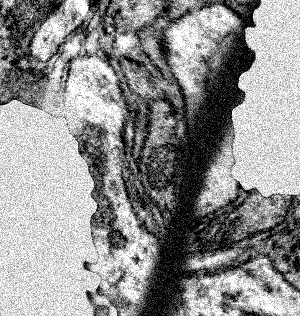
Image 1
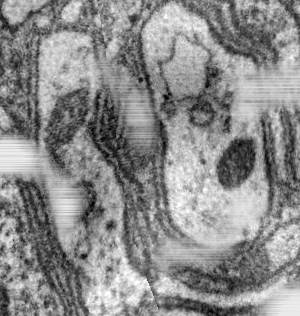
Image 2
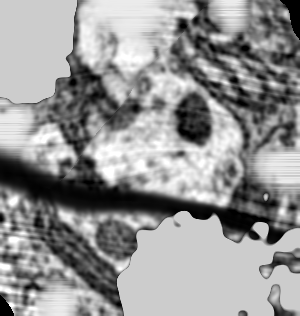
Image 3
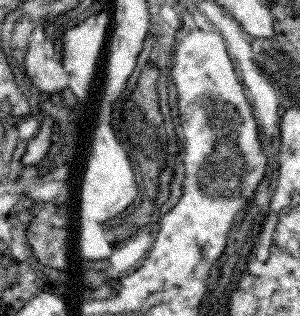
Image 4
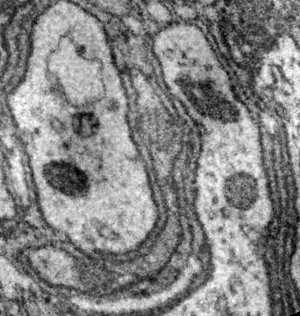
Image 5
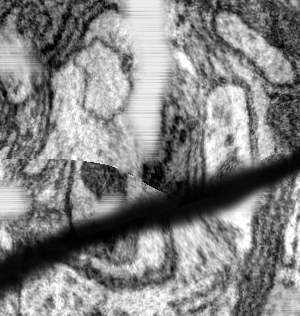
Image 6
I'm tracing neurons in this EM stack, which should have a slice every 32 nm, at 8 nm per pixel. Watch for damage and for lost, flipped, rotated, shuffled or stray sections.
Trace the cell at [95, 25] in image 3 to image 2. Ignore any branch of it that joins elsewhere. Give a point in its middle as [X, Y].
[214, 183]

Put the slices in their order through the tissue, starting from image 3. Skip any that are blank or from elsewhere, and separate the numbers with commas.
3, 5, 2, 1, 6, 4

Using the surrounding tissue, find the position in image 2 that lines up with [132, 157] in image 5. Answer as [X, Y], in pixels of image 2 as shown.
[172, 161]

